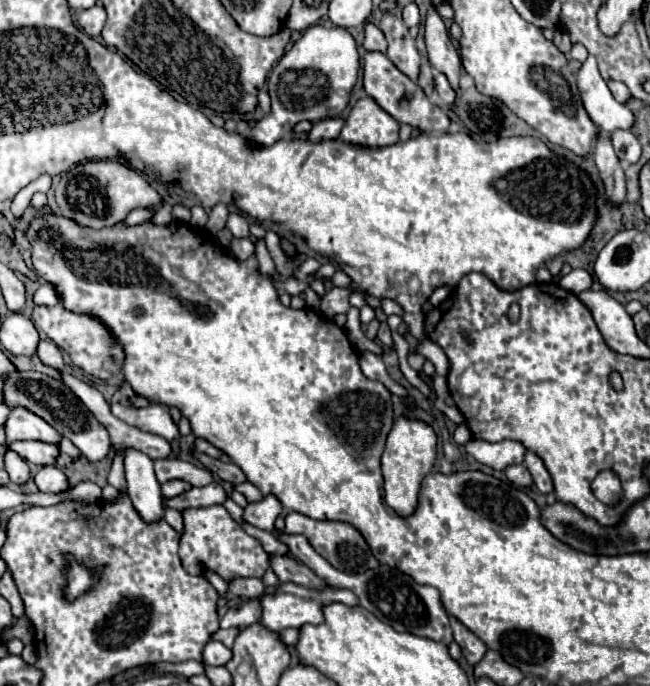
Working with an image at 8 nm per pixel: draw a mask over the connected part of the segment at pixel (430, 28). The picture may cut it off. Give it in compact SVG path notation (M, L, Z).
M434 8L428 10L428 18L426 18L426 48L428 48L430 64L448 78L454 90L458 90L458 80L462 70L460 54L452 46L448 30Z

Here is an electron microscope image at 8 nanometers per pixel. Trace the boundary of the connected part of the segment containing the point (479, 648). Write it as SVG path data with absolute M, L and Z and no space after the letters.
M452 618L452 622L450 622L450 626L452 626L452 630L454 630L454 640L460 644L460 648L462 648L462 654L466 656L466 660L468 660L468 664L478 664L480 660L482 660L482 656L486 654L486 644L476 636L476 634L472 634L464 624L460 624L458 620L454 620Z

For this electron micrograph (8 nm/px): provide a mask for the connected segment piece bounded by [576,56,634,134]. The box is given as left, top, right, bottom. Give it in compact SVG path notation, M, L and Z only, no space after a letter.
M588 56L582 62L576 74L576 86L580 92L582 106L588 112L590 120L596 124L596 128L608 134L618 128L624 128L624 130L632 128L634 124L632 112L624 104L614 100L604 78L598 72L594 56Z

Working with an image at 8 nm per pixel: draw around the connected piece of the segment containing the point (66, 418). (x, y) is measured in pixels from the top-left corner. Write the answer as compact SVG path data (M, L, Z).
M10 372L2 376L4 390L2 390L2 402L12 408L26 408L32 414L46 420L52 428L56 428L64 438L68 438L74 446L82 450L82 456L90 462L100 462L110 452L110 436L106 434L106 428L90 414L90 410L80 402L80 398L60 380L52 378L42 372Z

